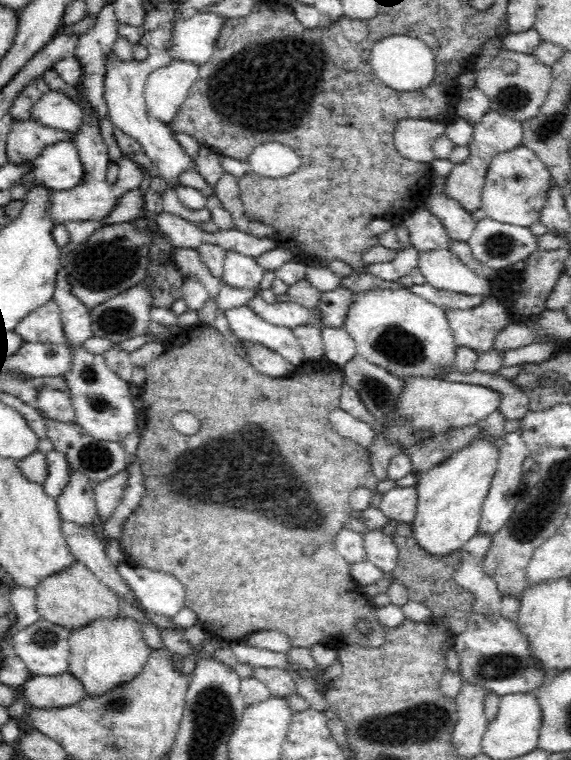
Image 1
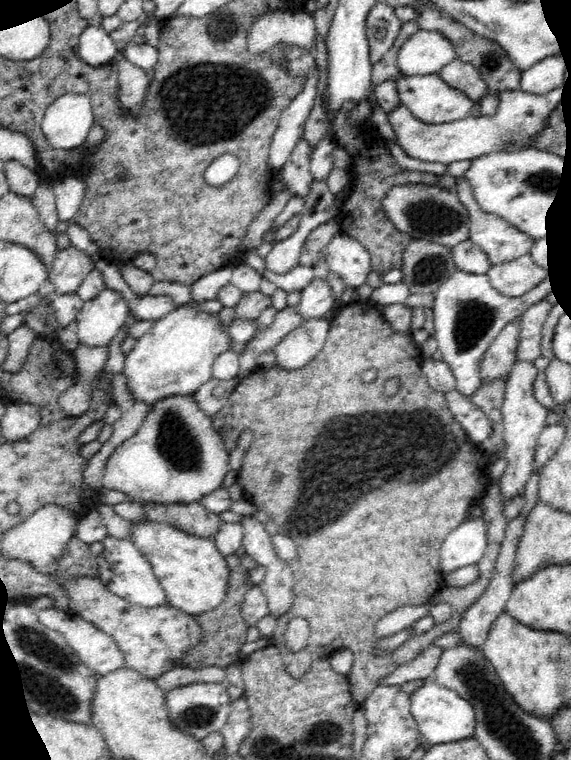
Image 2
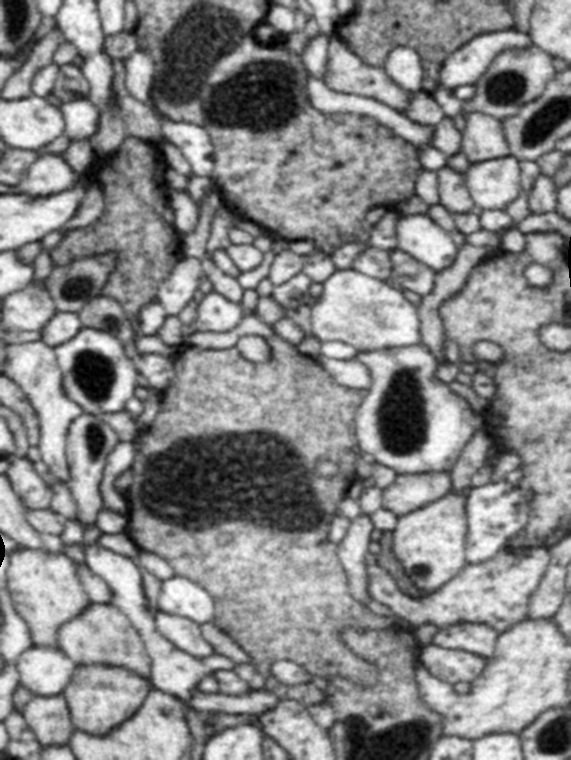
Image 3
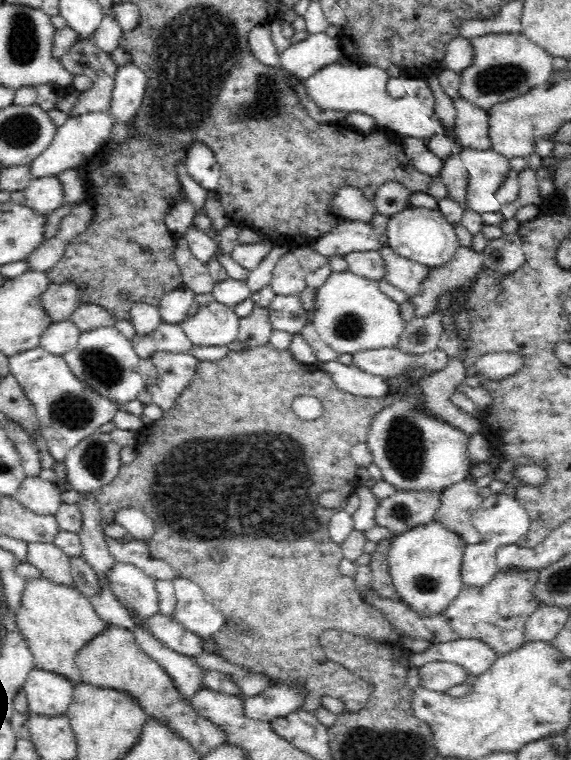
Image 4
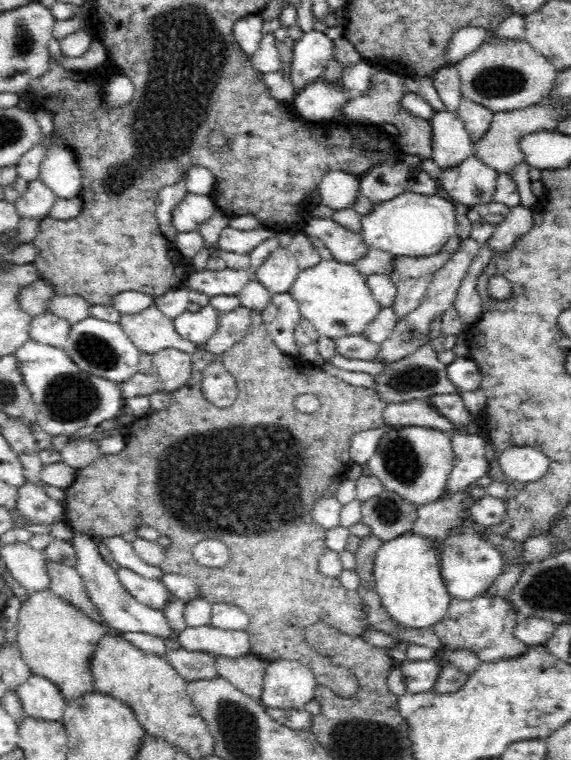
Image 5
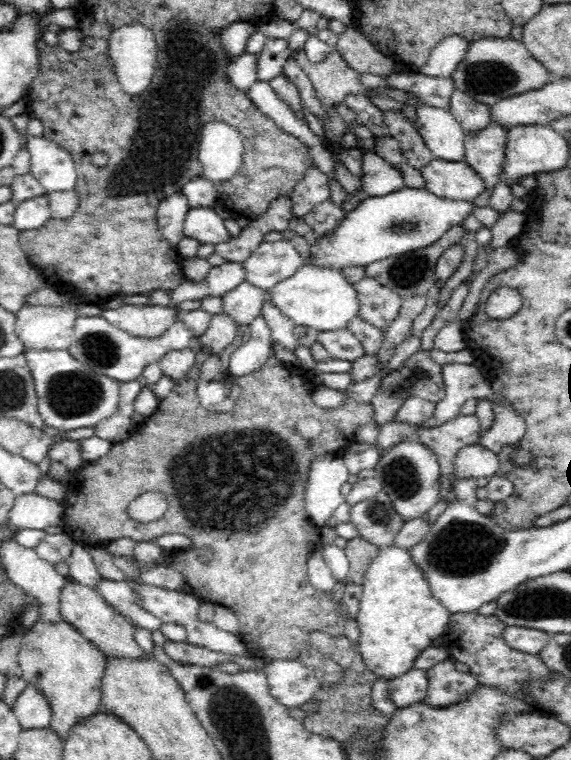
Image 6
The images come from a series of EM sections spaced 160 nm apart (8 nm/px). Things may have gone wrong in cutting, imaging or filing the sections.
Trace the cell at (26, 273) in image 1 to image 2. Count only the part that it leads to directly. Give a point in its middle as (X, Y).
(539, 193)

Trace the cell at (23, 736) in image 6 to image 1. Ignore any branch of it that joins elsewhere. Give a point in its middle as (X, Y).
(64, 690)

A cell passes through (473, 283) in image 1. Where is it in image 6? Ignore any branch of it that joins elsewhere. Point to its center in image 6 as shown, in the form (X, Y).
(382, 228)

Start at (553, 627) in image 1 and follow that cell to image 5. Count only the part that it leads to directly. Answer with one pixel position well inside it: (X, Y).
(504, 702)

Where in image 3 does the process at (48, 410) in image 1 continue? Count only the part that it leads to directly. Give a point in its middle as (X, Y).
(89, 440)

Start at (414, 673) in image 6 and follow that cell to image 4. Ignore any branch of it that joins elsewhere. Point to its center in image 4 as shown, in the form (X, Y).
(440, 677)

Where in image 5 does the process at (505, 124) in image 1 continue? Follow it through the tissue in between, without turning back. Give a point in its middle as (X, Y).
(478, 119)

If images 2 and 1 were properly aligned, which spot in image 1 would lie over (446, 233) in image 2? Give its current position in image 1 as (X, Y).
(84, 295)

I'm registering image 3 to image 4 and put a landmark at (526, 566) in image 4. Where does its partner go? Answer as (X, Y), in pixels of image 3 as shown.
(521, 559)

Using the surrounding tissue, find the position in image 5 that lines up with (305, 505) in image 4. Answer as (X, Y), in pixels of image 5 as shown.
(300, 498)

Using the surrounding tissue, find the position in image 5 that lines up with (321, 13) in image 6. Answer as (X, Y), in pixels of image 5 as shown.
(321, 13)

